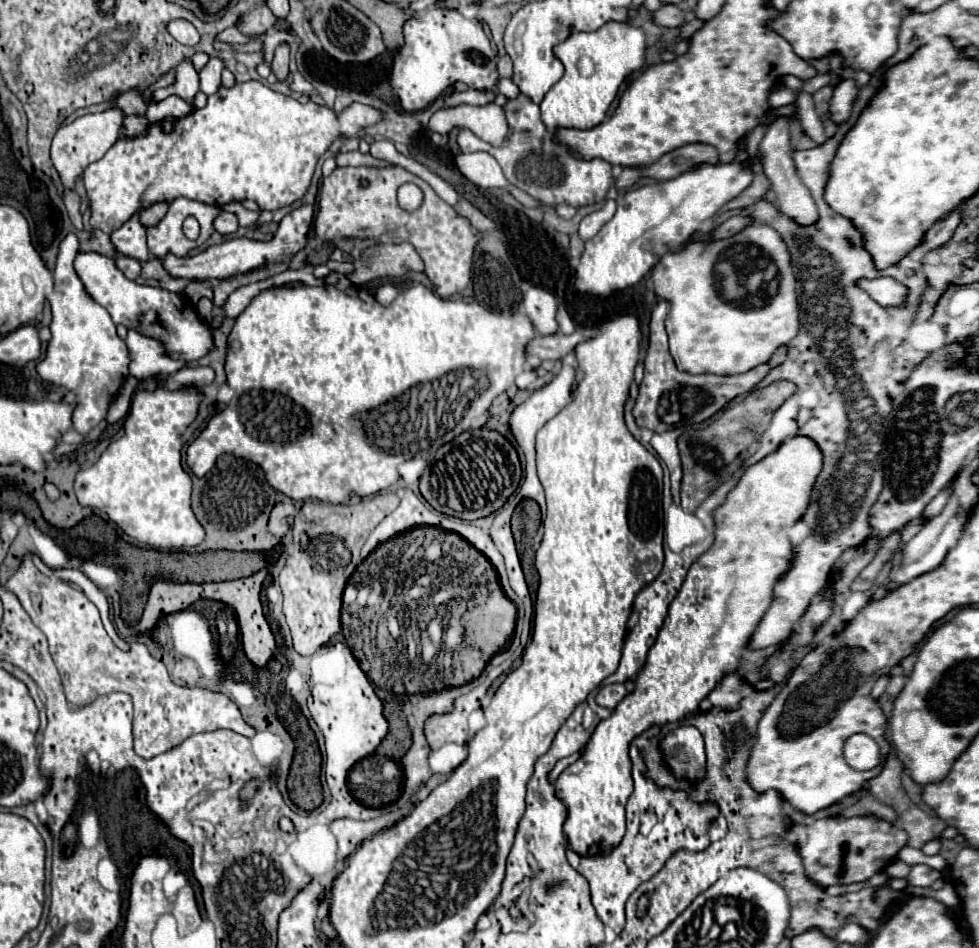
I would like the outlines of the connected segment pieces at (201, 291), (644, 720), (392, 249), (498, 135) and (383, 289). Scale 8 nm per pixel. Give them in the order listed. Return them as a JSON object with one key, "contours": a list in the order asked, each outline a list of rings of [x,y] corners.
{"contours":[[[[191,281],[191,283],[181,291],[181,295],[183,295],[185,299],[189,299],[191,303],[197,303],[201,297],[211,297],[211,299],[213,299],[211,287],[209,287],[207,283],[199,283],[199,281]]],[[[791,437],[761,461],[751,465],[743,473],[739,483],[729,491],[723,505],[715,509],[715,541],[691,565],[679,595],[669,607],[665,625],[649,651],[647,663],[635,679],[635,689],[613,709],[607,719],[599,721],[589,743],[583,747],[581,757],[573,765],[569,765],[555,781],[555,795],[567,807],[563,831],[567,835],[569,847],[575,853],[585,855],[587,847],[593,843],[601,843],[603,849],[615,847],[625,833],[625,803],[633,789],[631,761],[627,755],[629,741],[651,725],[673,723],[695,713],[701,699],[711,693],[715,683],[723,675],[737,671],[741,651],[749,643],[749,637],[753,635],[757,623],[771,603],[773,585],[791,563],[793,543],[789,537],[789,529],[805,515],[811,489],[821,469],[823,453],[819,445],[809,437]]],[[[379,243],[367,247],[361,253],[361,257],[353,263],[355,263],[355,273],[351,273],[349,279],[355,285],[363,285],[371,279],[381,279],[381,277],[401,277],[407,271],[423,273],[421,257],[407,243],[399,245]]],[[[487,103],[485,107],[441,107],[429,119],[429,129],[437,133],[449,133],[455,127],[473,131],[479,139],[487,141],[493,147],[503,145],[509,135],[505,111],[495,103]]],[[[381,285],[377,289],[377,301],[383,305],[383,307],[389,307],[397,297],[397,289],[393,285]]]]}

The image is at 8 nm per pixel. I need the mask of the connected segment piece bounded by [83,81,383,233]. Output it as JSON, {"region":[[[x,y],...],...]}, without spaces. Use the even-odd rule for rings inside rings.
{"region":[[[261,81],[235,83],[231,89],[221,87],[209,97],[203,109],[177,119],[173,131],[165,135],[159,123],[151,125],[145,135],[117,141],[103,159],[91,163],[83,171],[87,197],[91,203],[91,227],[99,227],[105,233],[121,227],[139,207],[149,207],[155,201],[173,201],[177,197],[195,199],[207,205],[227,205],[233,201],[257,201],[261,209],[275,211],[303,199],[309,191],[313,171],[319,157],[329,149],[337,137],[359,137],[359,133],[371,125],[383,121],[383,111],[363,103],[351,103],[341,113],[327,105],[313,101],[299,103],[289,95],[281,95],[269,89]]]}

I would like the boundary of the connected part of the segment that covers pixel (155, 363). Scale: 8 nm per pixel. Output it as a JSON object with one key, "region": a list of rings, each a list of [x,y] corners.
{"region":[[[135,329],[127,331],[127,347],[131,351],[131,375],[145,379],[151,375],[171,375],[179,371],[185,363],[171,359],[165,345],[149,335],[143,335]]]}

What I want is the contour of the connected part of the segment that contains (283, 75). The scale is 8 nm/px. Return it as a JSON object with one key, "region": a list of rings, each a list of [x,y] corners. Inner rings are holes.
{"region":[[[289,43],[277,45],[271,69],[277,75],[277,79],[281,79],[281,81],[287,79],[287,73],[289,73]]]}

